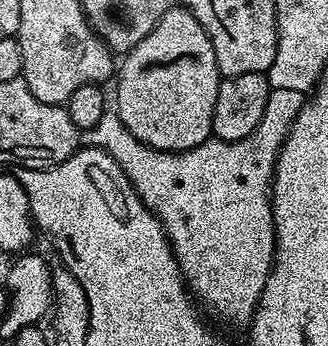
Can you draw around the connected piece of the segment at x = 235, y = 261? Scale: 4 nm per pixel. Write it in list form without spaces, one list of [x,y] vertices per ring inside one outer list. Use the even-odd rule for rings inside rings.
[[[271,89],[264,116],[249,136],[233,141],[209,138],[185,152],[163,152],[141,144],[112,110],[105,111],[98,124],[86,132],[87,143],[110,153],[132,183],[138,198],[160,219],[189,293],[228,324],[247,325],[251,321],[272,269],[272,261],[276,259],[276,231],[270,195],[272,175],[280,147],[304,103],[305,93],[298,90]]]

